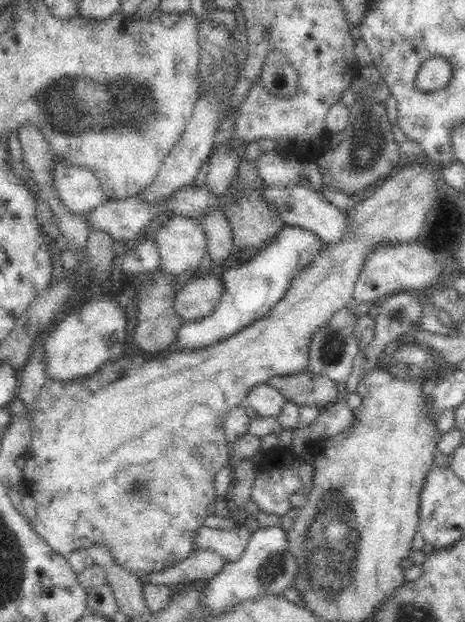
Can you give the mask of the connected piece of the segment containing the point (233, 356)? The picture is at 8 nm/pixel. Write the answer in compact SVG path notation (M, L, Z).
M424 155L406 161L404 165L412 167L398 169L364 201L348 209L348 233L336 243L324 243L326 247L316 253L314 261L294 275L288 291L272 311L250 327L244 327L244 331L212 347L156 355L156 359L144 361L140 367L122 367L122 357L118 357L100 365L94 375L72 381L48 379L34 401L34 417L30 421L32 441L20 465L24 473L24 493L36 501L34 531L64 557L72 555L76 549L102 545L118 567L136 577L142 573L168 571L188 559L194 551L192 539L208 515L208 505L218 499L214 477L228 463L230 443L224 435L228 411L244 405L252 385L266 383L276 375L302 375L310 371L310 339L316 331L328 327L336 311L352 305L356 279L368 253L378 245L408 243L418 237L426 211L438 193L436 179L446 167L426 167L426 161Z

